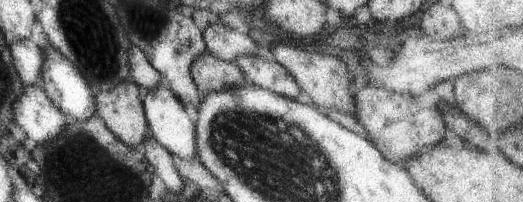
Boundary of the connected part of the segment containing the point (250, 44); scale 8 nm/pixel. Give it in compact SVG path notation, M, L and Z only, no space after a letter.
M222 23L209 24L202 32L206 51L222 62L234 62L237 56L257 56L258 48L253 34L239 33Z

